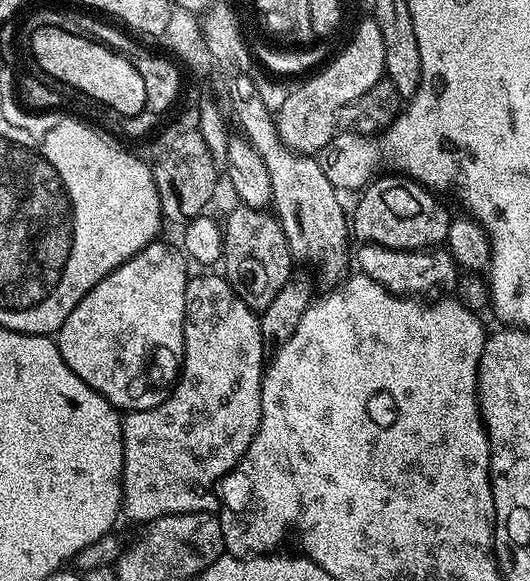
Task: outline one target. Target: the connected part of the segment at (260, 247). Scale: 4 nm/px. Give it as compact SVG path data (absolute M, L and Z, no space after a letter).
M245 204L223 217L224 255L222 257L222 275L230 282L233 290L240 295L242 302L253 310L262 310L274 302L278 290L294 274L294 257L286 242L286 234L280 221L271 211L263 208L251 208Z

